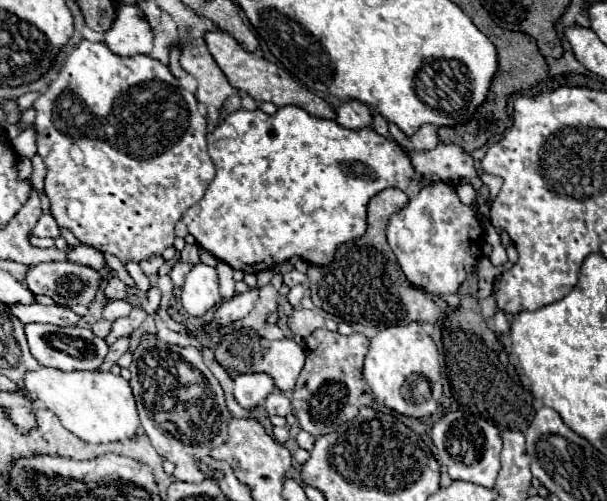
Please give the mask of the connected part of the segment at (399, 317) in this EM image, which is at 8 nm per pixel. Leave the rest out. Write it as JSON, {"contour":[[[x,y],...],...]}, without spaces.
{"contour":[[[389,187],[377,193],[369,201],[367,209],[367,231],[363,237],[345,243],[337,249],[335,259],[329,267],[311,265],[307,277],[311,281],[311,299],[313,303],[329,315],[341,317],[347,323],[373,325],[373,327],[391,327],[391,325],[409,325],[409,323],[437,323],[447,311],[447,303],[439,295],[431,295],[419,287],[407,285],[403,273],[399,275],[395,255],[385,239],[385,227],[389,217],[407,205],[409,197],[405,191]]]}

